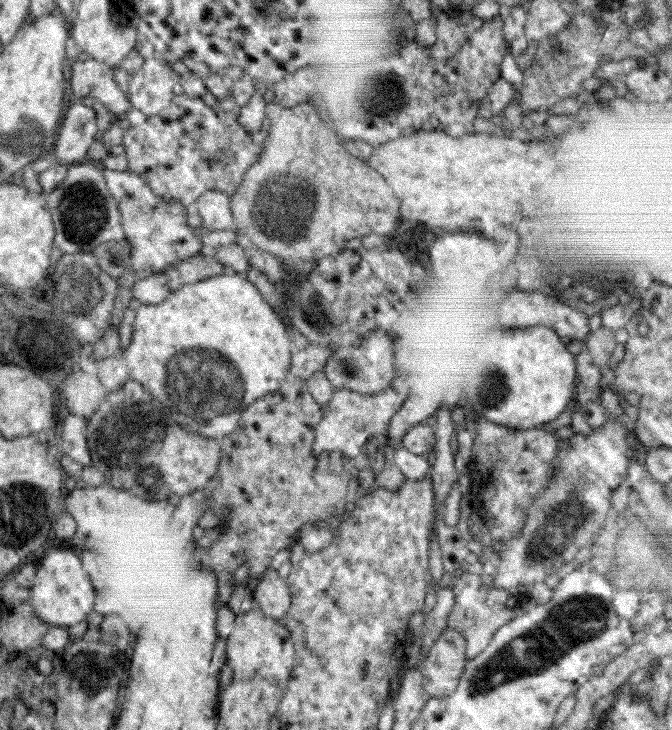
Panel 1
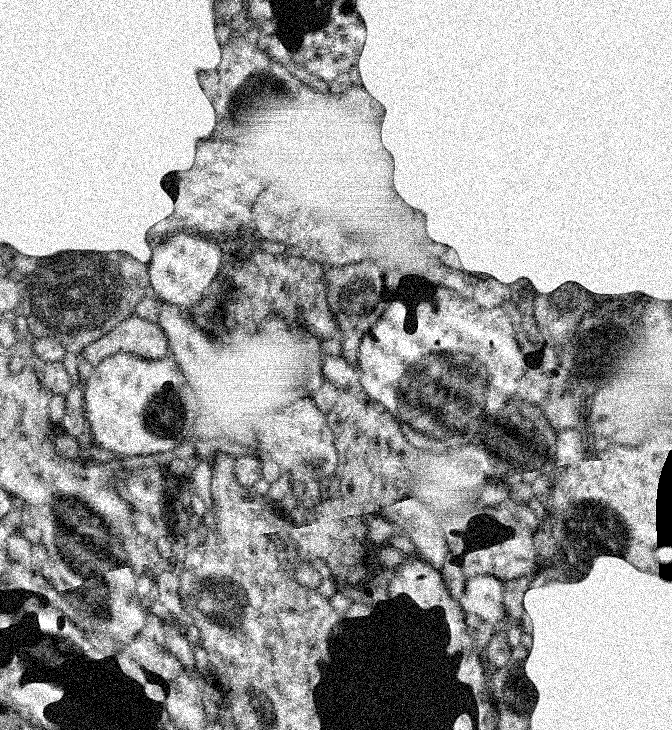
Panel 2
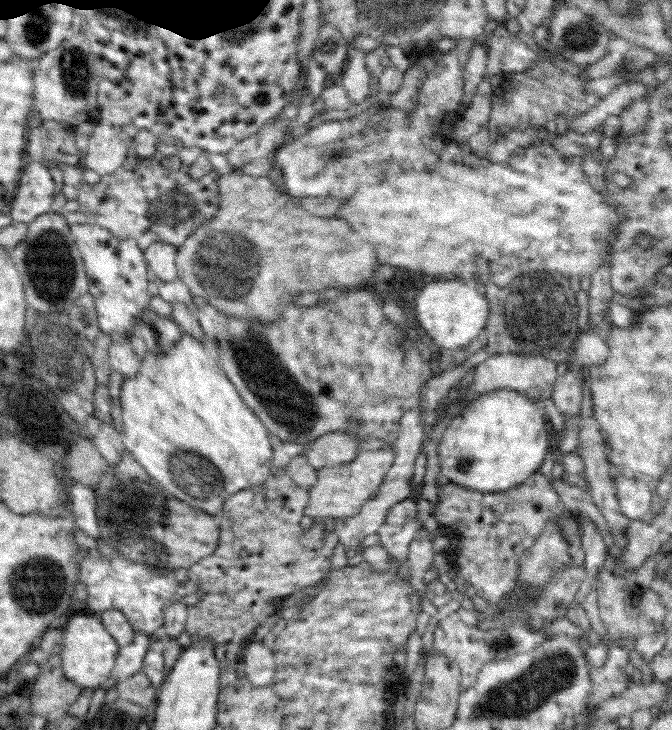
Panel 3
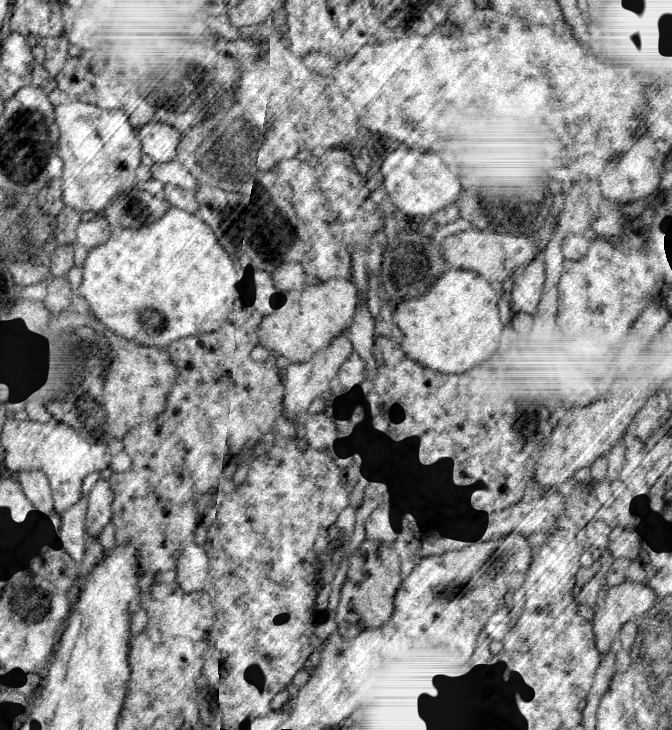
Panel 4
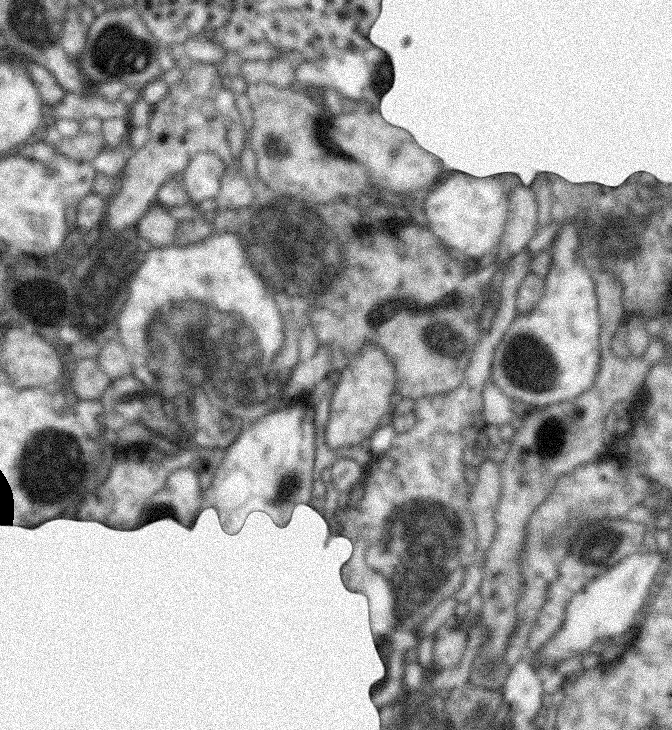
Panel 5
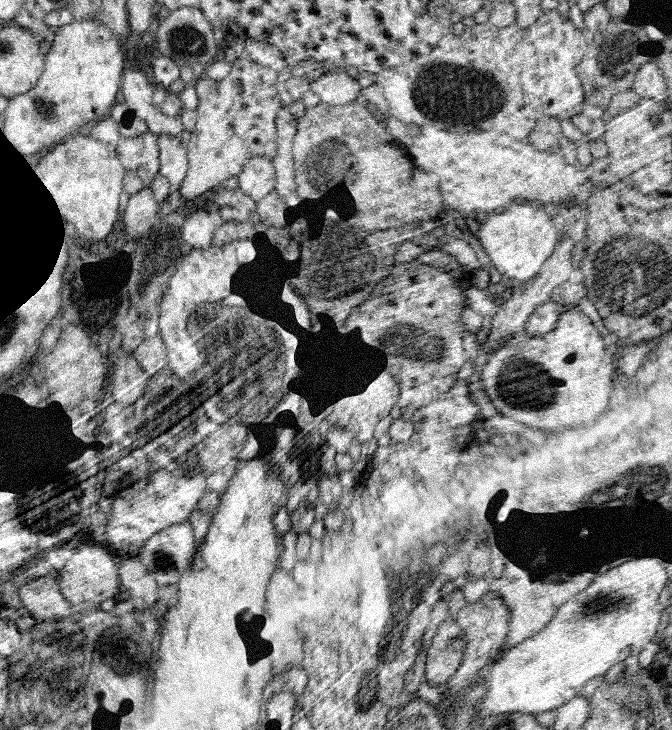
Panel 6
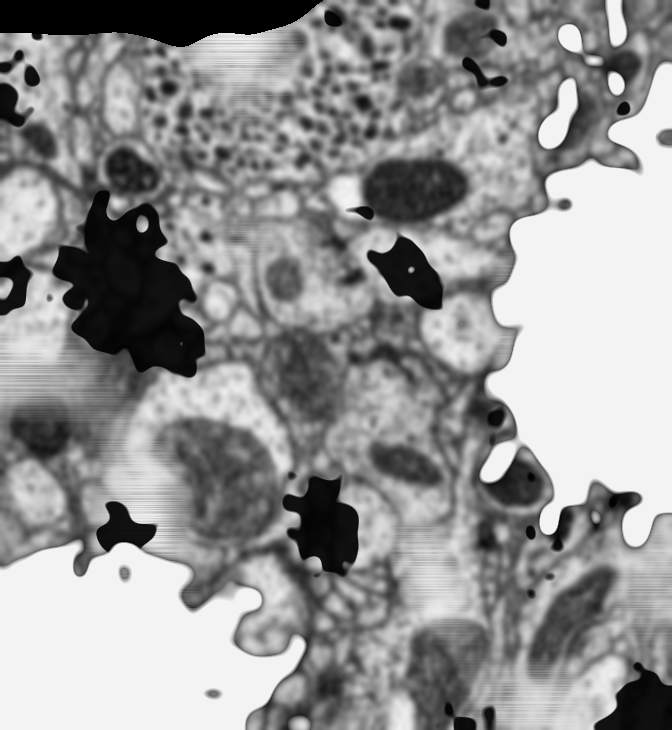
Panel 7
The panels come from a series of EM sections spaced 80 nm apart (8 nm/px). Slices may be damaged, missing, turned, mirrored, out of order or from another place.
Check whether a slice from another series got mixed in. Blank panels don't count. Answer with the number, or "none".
none

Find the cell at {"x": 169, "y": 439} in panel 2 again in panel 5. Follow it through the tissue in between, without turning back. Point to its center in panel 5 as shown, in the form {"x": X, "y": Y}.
{"x": 554, "y": 354}

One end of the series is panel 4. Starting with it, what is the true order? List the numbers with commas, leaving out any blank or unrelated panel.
4, 3, 1, 2, 6, 7, 5

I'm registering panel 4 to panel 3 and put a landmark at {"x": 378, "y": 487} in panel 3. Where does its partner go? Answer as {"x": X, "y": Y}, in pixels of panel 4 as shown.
{"x": 331, "y": 335}

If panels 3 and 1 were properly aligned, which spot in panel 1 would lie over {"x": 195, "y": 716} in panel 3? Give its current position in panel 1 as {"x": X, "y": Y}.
{"x": 182, "y": 667}

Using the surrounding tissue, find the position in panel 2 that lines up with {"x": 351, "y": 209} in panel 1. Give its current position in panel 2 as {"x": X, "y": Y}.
{"x": 294, "y": 216}

